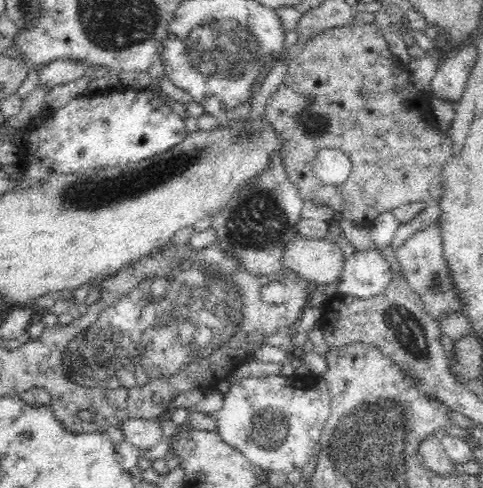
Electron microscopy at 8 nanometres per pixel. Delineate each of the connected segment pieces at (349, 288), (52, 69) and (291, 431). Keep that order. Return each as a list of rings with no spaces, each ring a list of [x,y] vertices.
[[[356,250],[345,259],[338,289],[348,297],[367,299],[384,292],[391,276],[390,264],[378,250]]]
[[[54,60],[54,62],[47,64],[46,67],[39,71],[39,85],[51,89],[67,84],[85,76],[88,69],[90,69],[90,64],[80,60]]]
[[[262,375],[238,379],[229,386],[223,396],[223,405],[216,414],[217,432],[224,443],[236,448],[248,461],[262,470],[287,472],[302,469],[308,465],[314,454],[327,421],[331,416],[331,396],[322,376],[304,375]]]

